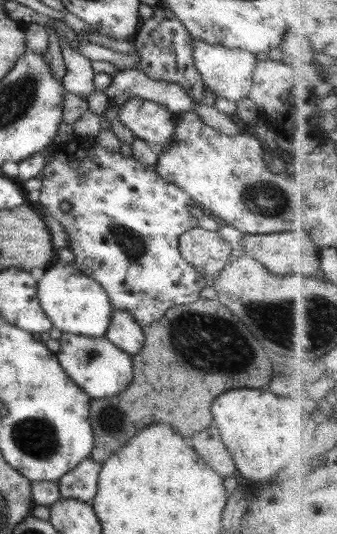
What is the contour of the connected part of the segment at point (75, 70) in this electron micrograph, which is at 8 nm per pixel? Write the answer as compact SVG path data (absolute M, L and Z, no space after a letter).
M65 37L59 39L59 48L65 63L62 77L64 90L86 99L88 94L96 91L93 86L91 61L77 54Z

